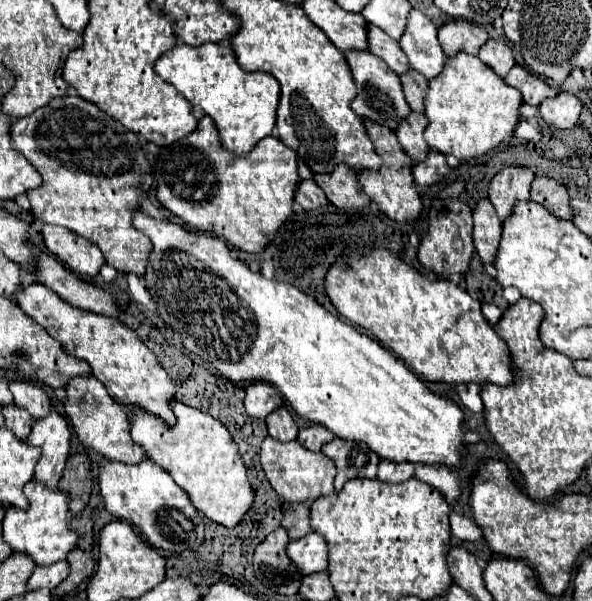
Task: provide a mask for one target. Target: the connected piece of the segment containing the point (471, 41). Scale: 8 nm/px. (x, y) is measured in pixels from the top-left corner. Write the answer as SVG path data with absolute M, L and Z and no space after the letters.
M449 21L443 27L439 27L439 43L445 55L449 57L461 51L477 55L479 49L487 43L487 39L489 39L487 31L469 21Z

